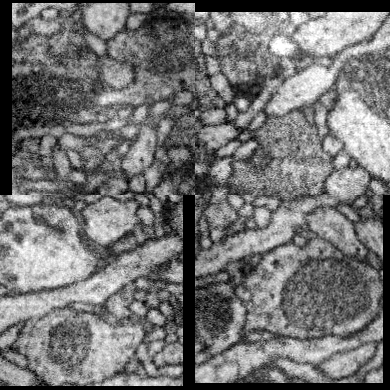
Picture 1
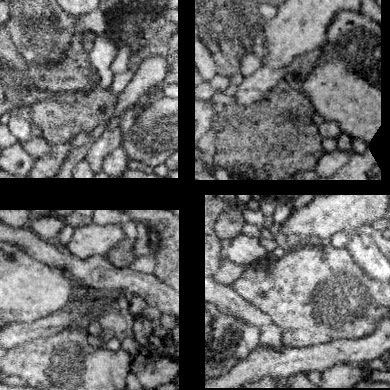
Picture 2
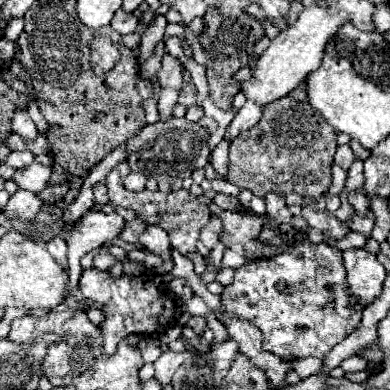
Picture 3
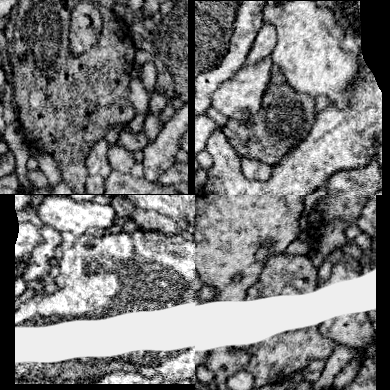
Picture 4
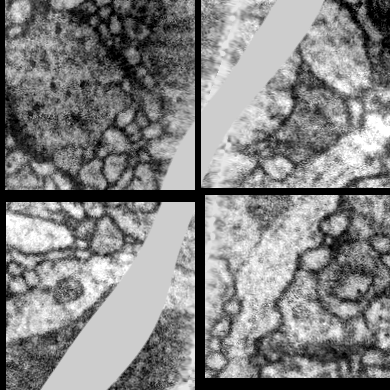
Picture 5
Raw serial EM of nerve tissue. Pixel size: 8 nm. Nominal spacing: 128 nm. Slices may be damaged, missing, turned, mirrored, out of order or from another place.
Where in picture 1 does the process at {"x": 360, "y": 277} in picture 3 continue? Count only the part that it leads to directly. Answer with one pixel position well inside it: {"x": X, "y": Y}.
{"x": 327, "y": 224}

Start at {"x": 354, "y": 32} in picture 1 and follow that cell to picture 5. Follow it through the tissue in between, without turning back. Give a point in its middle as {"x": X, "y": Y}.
{"x": 257, "y": 110}

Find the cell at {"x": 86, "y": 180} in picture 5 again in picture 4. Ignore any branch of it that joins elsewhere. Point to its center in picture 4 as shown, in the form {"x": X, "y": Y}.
{"x": 97, "y": 161}

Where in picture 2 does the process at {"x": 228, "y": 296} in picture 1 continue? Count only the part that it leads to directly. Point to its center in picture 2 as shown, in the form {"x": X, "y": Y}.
{"x": 232, "y": 340}

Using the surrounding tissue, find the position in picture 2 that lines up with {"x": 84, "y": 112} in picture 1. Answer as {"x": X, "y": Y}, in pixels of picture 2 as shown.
{"x": 55, "y": 92}

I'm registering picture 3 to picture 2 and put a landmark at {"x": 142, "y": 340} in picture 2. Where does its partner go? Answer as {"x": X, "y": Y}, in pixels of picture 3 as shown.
{"x": 158, "y": 326}

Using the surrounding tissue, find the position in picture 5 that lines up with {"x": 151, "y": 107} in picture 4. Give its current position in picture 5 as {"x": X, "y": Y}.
{"x": 146, "y": 117}

